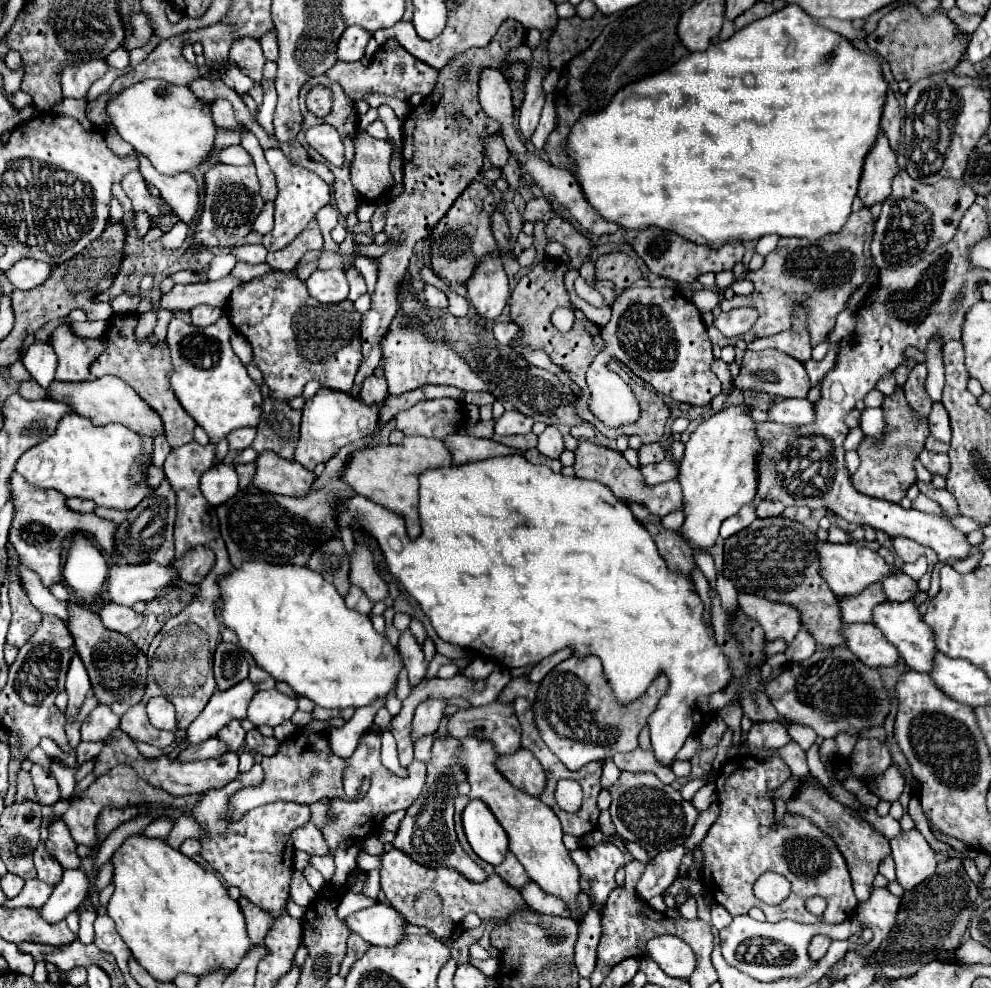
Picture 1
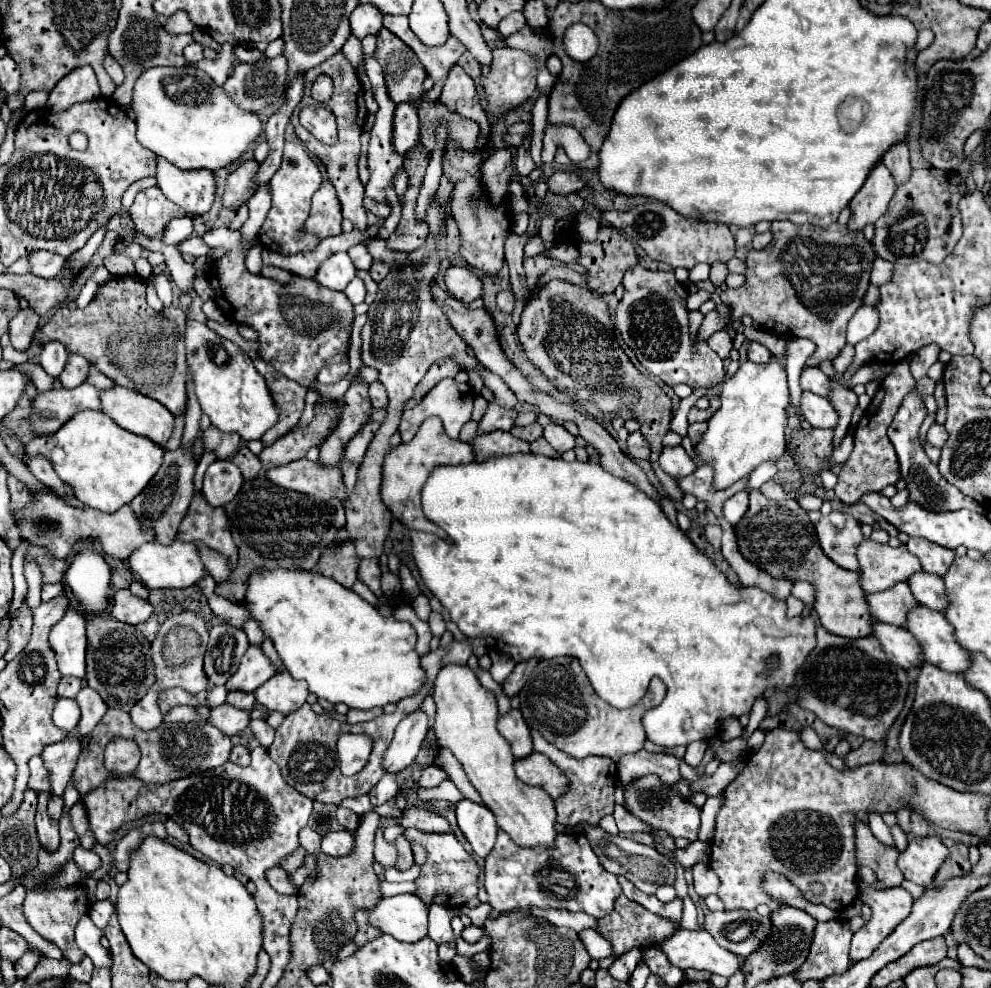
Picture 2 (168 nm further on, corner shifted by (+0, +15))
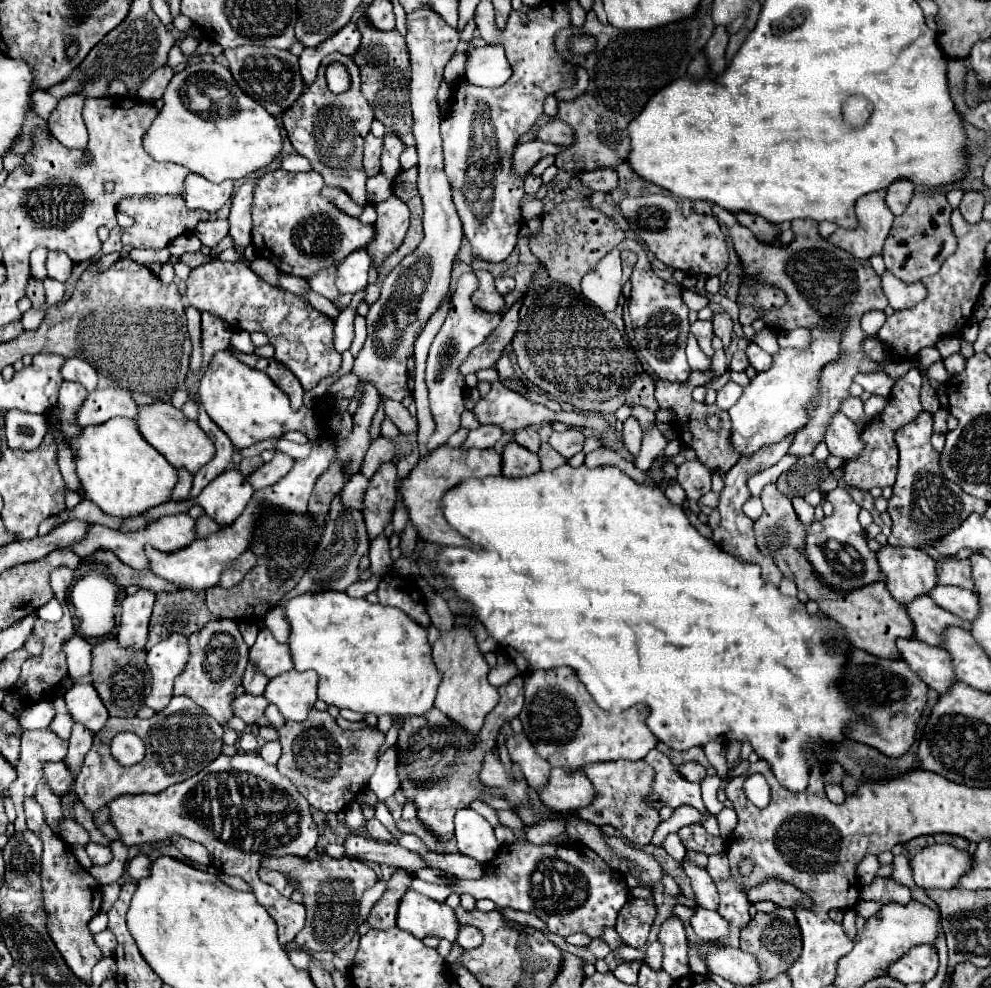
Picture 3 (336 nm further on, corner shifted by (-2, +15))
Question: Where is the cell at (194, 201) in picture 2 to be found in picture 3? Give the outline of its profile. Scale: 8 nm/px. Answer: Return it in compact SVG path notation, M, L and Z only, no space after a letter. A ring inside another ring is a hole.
M190 173L184 181L182 199L188 209L204 209L208 213L216 213L232 195L232 181L210 183L200 175Z

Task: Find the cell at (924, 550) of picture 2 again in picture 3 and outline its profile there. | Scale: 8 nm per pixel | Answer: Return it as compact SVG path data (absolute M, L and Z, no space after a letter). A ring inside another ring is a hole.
M958 557L938 559L936 573L938 573L938 583L942 585L958 585L958 587L974 591L974 583L970 581L970 561L968 559L958 559Z

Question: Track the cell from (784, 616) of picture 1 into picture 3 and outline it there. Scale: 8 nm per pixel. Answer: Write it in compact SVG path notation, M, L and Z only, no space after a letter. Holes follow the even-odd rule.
M792 433L792 437L786 437L786 441L780 441L778 445L770 445L770 447L766 447L766 449L760 449L750 461L738 461L728 473L724 473L724 475L722 475L724 487L722 487L722 491L720 491L720 501L718 501L718 507L716 507L716 509L720 511L720 515L722 515L722 523L720 523L720 527L714 531L714 543L718 543L718 545L722 547L722 551L726 551L726 553L730 553L730 555L734 555L734 557L738 557L738 559L742 559L742 561L746 561L746 563L756 563L756 565L760 565L760 567L762 567L762 579L768 581L768 583L774 583L774 585L778 585L778 583L784 579L784 575L782 575L782 571L774 565L774 561L770 561L768 557L762 557L762 553L758 553L758 547L754 545L754 533L752 533L752 523L754 523L754 521L750 521L750 519L742 513L742 503L750 497L750 491L748 491L748 487L746 487L746 481L748 481L754 473L760 473L762 469L768 469L768 467L772 467L774 463L778 463L778 461L788 453L788 447L790 447L792 439L794 439L794 433Z

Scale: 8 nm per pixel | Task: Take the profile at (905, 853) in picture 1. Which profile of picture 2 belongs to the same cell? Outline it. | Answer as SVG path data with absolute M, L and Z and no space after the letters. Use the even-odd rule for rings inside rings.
M924 837L924 839L912 839L908 843L906 851L898 855L898 867L908 881L928 887L946 859L948 849L944 847L942 839Z

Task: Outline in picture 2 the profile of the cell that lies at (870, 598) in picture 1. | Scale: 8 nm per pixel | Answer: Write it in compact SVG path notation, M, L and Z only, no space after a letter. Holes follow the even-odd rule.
M896 583L892 589L872 593L866 599L870 603L870 611L876 621L890 623L896 627L904 627L908 609L912 609L912 605L918 605L906 583Z

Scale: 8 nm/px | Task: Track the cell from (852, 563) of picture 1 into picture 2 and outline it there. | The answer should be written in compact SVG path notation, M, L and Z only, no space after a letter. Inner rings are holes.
M864 541L858 547L860 561L860 585L866 593L878 593L890 589L900 581L908 581L912 573L922 571L920 561L908 553L904 545L890 547L876 541Z

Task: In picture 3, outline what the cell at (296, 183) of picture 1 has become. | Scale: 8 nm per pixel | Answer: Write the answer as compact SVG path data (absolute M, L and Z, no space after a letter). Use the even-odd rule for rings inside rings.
M276 169L274 173L266 173L260 177L260 183L254 191L254 205L252 205L252 223L254 223L252 225L252 245L258 257L266 257L274 261L274 265L282 273L310 279L318 269L338 265L348 253L368 245L368 241L374 237L374 227L362 225L358 219L346 217L340 211L336 211L334 205L328 205L328 201L320 197L322 187L324 187L324 179L316 171L294 173L290 177L288 171Z

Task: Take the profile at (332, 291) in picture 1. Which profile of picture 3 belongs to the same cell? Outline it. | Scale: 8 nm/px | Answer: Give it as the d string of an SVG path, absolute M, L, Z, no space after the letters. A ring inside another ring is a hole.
M356 249L350 253L336 269L336 287L340 293L356 293L368 285L370 255L366 249Z

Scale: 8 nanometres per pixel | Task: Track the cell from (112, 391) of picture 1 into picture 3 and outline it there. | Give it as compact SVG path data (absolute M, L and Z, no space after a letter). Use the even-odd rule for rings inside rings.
M156 401L156 403L150 403L150 405L138 405L138 413L136 413L134 421L138 425L140 435L156 451L160 451L168 459L168 463L174 465L176 469L186 467L190 473L196 473L202 465L206 465L214 457L214 445L206 437L206 433L198 427L196 421L186 419L180 409L172 407L172 403Z

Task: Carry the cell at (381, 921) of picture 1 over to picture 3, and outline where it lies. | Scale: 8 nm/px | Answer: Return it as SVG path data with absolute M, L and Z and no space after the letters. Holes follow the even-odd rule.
M408 891L402 897L398 905L396 927L418 939L440 937L452 943L456 941L460 929L454 911L446 903L436 903L416 891Z

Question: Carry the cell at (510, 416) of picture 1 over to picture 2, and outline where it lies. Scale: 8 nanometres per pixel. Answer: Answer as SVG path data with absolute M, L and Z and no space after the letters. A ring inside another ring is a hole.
M496 403L488 405L488 411L484 413L484 417L478 423L478 435L480 433L492 433L492 431L510 431L516 419L516 411L508 411L498 407Z

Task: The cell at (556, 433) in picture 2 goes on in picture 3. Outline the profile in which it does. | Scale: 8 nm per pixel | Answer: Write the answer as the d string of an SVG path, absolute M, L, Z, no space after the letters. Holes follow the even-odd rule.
M554 431L550 437L550 445L566 459L582 451L582 443L584 443L584 435L580 431L564 431L564 433Z

